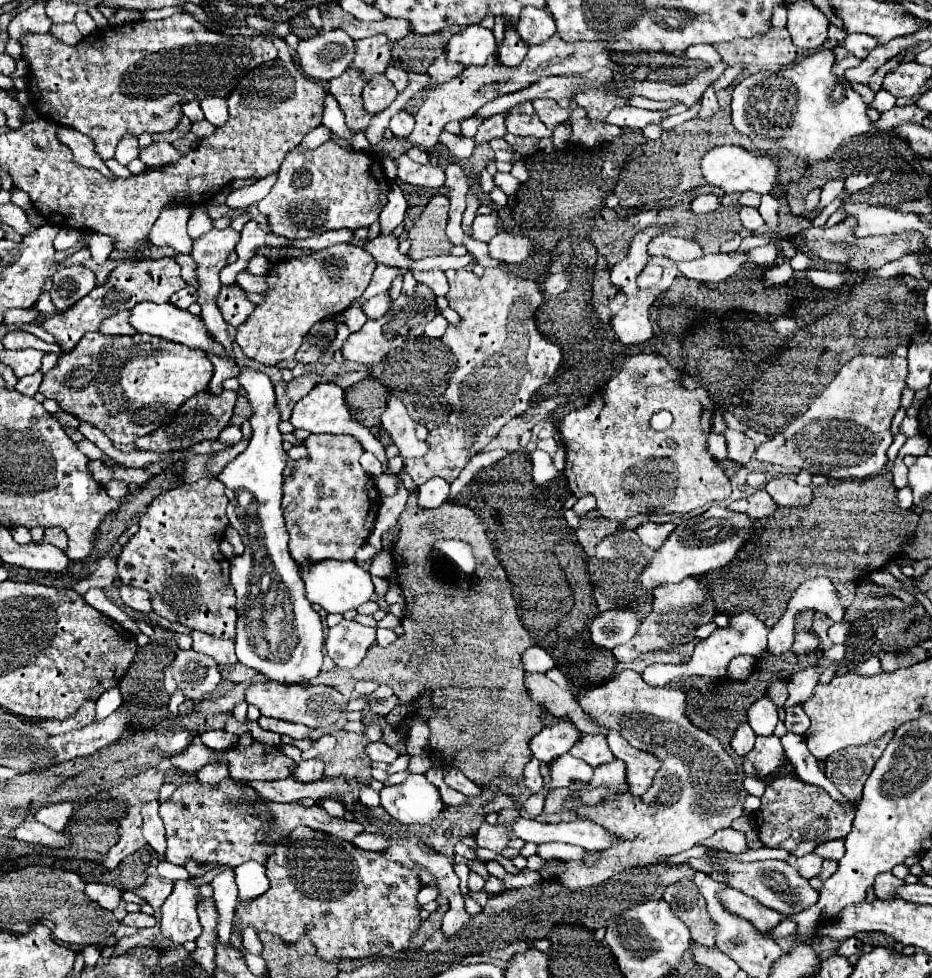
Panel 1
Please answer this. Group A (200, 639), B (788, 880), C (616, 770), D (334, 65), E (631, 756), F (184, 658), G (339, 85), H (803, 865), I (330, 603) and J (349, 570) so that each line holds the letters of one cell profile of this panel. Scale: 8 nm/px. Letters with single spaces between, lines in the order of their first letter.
A
B
C
D
E
F
G
H
I J

